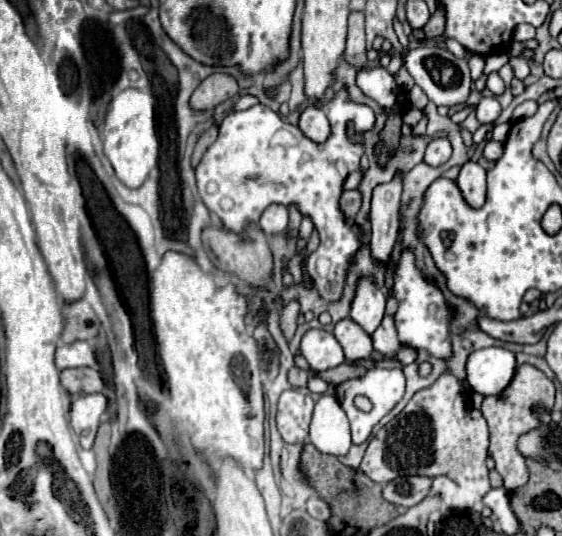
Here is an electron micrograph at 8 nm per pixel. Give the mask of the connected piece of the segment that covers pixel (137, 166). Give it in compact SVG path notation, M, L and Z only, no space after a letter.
M125 89L113 97L103 125L103 151L113 165L117 179L133 189L141 187L151 167L155 167L159 159L159 141L155 137L153 105L155 99L151 93L141 89Z

